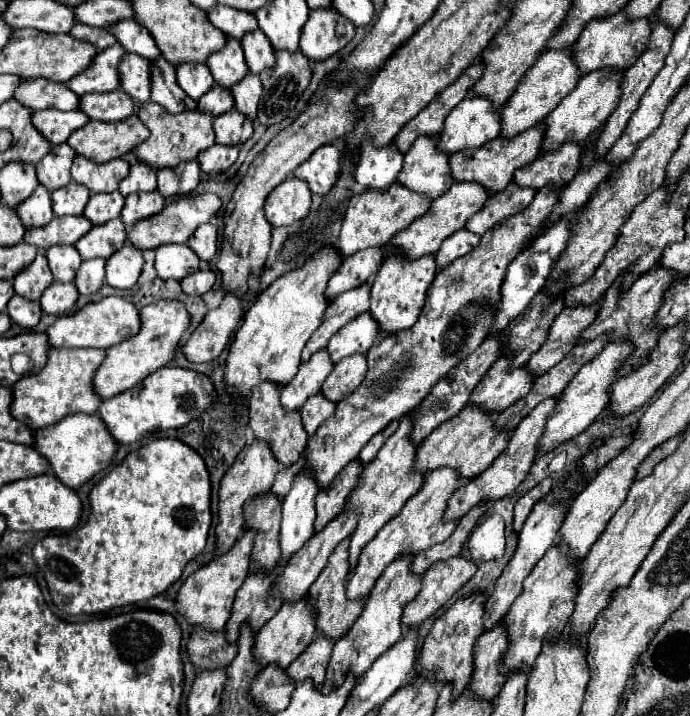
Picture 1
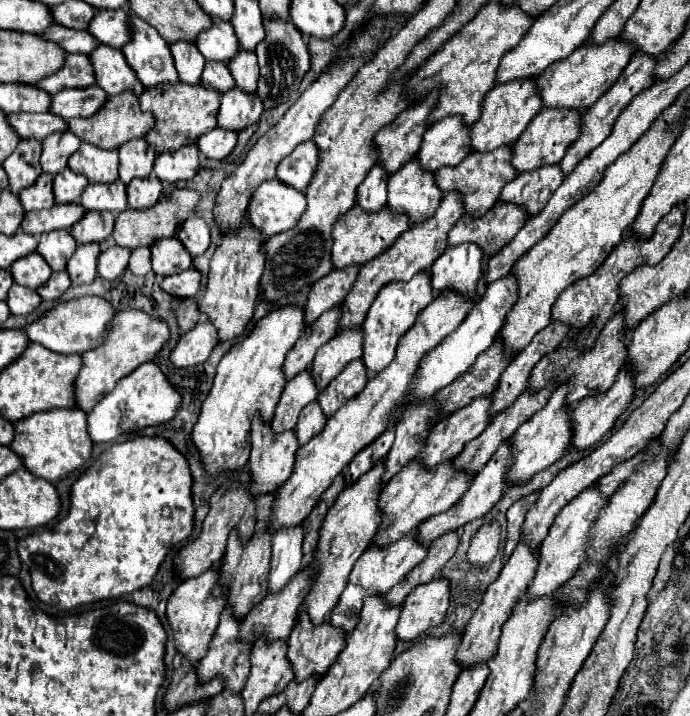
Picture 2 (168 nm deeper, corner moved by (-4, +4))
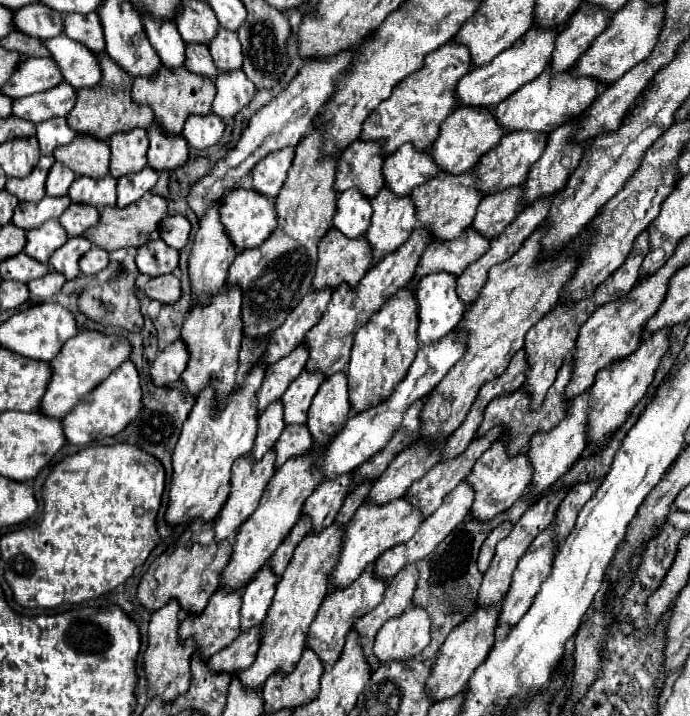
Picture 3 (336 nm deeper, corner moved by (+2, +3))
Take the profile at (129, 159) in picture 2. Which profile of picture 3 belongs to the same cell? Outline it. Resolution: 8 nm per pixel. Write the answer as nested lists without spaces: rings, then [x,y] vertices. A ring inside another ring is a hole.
[[[136,127],[136,129],[124,131],[124,133],[114,133],[110,137],[110,149],[112,149],[110,173],[116,179],[144,169],[146,151],[148,151],[146,129]]]

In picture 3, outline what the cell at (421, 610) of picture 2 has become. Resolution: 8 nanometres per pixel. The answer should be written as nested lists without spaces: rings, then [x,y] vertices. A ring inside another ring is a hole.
[[[408,607],[400,617],[388,621],[378,631],[374,641],[374,655],[380,663],[410,661],[418,657],[430,641],[428,617],[416,607]]]

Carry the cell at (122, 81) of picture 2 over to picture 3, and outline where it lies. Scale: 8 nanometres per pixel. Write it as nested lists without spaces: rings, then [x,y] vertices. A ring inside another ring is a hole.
[[[58,35],[42,41],[50,51],[50,57],[58,65],[64,83],[70,83],[76,89],[92,87],[100,81],[100,65],[96,61],[96,53],[84,49],[84,45],[76,45],[76,41],[68,41],[68,37]]]

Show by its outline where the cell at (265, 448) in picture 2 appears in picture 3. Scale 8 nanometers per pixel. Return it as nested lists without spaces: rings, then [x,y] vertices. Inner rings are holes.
[[[268,451],[260,461],[252,461],[250,455],[236,461],[236,465],[232,467],[232,491],[230,491],[230,497],[224,503],[224,507],[220,511],[220,519],[214,525],[214,535],[216,535],[218,543],[224,541],[224,539],[230,539],[230,535],[256,511],[256,507],[260,503],[260,497],[264,493],[264,487],[268,485],[268,481],[274,475],[274,459],[276,459],[274,451]]]

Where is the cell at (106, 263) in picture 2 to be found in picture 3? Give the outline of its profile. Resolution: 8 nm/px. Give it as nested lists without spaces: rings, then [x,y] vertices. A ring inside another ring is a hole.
[[[90,247],[82,257],[80,257],[80,271],[86,275],[94,275],[102,271],[108,265],[108,253],[100,247]]]

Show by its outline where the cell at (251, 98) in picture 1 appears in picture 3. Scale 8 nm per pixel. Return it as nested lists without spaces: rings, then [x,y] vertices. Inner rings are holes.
[[[218,27],[216,37],[208,43],[214,65],[220,71],[236,71],[242,65],[242,45],[234,31]]]

